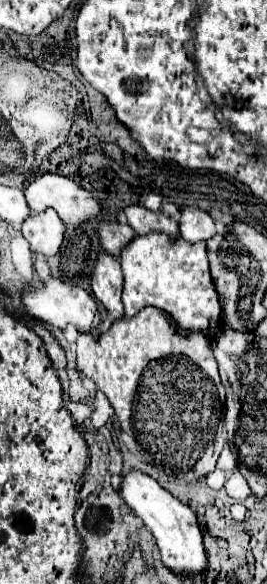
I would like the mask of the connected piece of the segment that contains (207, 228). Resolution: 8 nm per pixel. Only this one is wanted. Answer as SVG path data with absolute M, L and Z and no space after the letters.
M182 207L180 211L182 239L196 243L196 241L208 241L214 235L216 235L216 225L206 211L200 211L198 207Z

